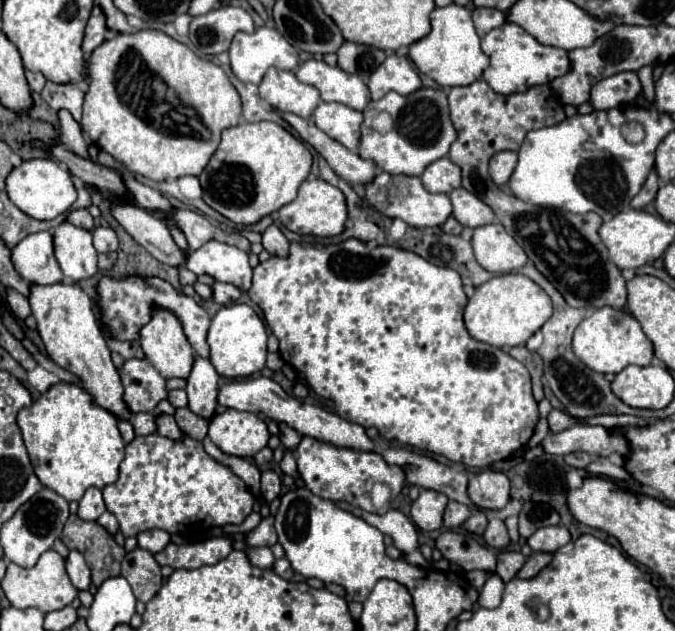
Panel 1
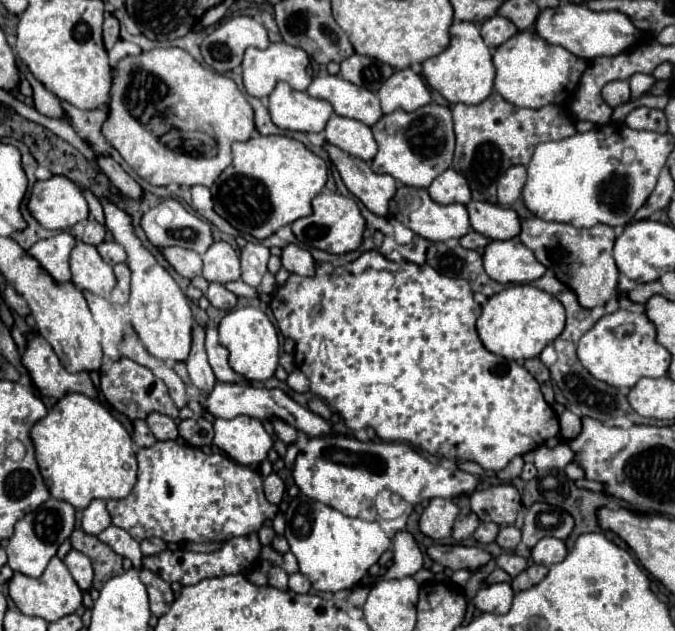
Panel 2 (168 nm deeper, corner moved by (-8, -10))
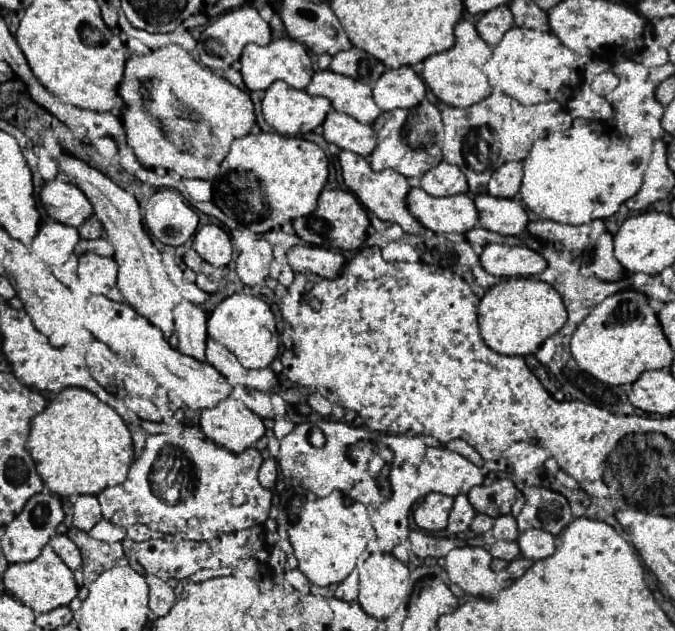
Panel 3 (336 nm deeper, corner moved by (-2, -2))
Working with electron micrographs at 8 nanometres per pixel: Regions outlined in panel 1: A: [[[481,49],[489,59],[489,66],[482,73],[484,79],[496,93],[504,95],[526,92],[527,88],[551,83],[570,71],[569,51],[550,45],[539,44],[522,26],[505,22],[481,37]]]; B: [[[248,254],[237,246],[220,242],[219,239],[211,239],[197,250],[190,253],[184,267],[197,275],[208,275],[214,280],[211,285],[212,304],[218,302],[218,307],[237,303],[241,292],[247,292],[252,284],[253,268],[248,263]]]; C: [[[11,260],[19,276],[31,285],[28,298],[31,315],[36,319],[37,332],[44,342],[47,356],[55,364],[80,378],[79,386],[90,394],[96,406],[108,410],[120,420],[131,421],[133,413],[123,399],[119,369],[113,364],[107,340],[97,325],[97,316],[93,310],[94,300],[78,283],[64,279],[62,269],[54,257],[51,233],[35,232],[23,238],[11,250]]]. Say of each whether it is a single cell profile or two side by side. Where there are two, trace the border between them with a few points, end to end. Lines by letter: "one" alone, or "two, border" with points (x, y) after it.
A: one
B: two, border (214, 281), (232, 283), (241, 291)
C: two, border (63, 278), (61, 281), (46, 285), (31, 285)

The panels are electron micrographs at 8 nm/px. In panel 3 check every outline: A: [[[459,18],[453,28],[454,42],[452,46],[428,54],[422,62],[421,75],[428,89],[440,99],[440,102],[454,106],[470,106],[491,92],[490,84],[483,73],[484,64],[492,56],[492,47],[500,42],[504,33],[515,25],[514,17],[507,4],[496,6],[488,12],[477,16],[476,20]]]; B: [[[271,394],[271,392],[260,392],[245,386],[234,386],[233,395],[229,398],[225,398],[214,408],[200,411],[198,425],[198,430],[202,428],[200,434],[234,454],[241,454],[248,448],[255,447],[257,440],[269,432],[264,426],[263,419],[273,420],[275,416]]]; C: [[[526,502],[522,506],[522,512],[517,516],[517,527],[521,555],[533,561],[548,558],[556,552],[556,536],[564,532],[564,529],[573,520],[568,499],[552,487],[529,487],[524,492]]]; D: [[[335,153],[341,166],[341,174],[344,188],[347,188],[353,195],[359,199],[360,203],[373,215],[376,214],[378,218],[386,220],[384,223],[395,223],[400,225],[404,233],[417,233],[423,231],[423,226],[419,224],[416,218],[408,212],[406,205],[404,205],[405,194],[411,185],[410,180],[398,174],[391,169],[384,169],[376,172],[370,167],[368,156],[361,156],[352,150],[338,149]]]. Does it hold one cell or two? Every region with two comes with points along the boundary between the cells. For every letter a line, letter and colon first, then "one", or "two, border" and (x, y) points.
A: two, border (474, 20), (477, 33), (492, 45)
B: two, border (232, 396), (248, 408), (263, 418)
C: two, border (520, 534), (525, 529), (540, 527), (555, 536)
D: one

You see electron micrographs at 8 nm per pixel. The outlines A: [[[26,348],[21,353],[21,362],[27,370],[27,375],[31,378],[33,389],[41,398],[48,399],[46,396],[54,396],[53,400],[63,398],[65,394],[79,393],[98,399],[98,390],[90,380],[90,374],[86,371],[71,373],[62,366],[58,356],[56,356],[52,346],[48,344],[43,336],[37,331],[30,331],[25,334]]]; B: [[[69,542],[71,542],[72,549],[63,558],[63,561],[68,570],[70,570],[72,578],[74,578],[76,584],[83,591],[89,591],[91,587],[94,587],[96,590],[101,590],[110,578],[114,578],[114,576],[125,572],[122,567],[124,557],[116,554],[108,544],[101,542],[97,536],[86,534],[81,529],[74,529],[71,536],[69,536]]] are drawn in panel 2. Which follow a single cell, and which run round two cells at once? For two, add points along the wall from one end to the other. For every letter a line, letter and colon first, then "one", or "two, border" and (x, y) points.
A: one
B: two, border (72, 549), (81, 551), (90, 561), (93, 574), (92, 586)

